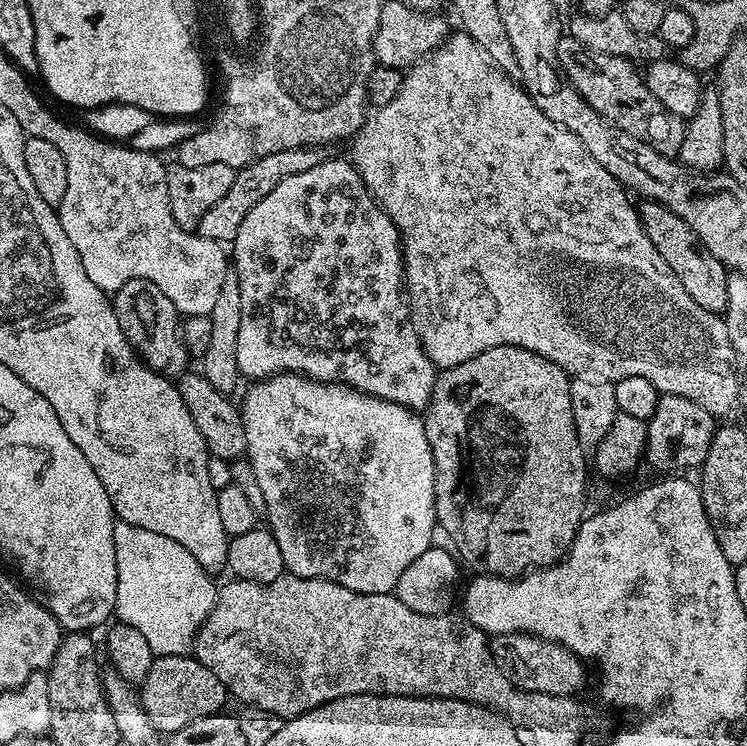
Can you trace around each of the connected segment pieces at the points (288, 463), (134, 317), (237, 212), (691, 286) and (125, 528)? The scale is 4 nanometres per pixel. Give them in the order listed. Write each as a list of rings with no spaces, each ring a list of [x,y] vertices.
[[[281,374],[278,376],[269,376],[266,380],[257,380],[251,385],[252,389],[244,396],[244,404],[240,408],[240,417],[244,423],[246,430],[246,460],[253,467],[255,477],[258,478],[259,488],[262,489],[265,499],[265,510],[263,515],[268,518],[267,527],[274,534],[274,538],[278,542],[278,550],[282,550],[282,562],[285,569],[293,576],[301,576],[302,578],[314,578],[315,580],[329,580],[338,586],[346,586],[346,590],[354,590],[358,594],[392,594],[395,593],[396,583],[402,574],[402,570],[406,570],[406,566],[410,566],[410,562],[414,562],[414,558],[419,558],[421,554],[426,554],[429,548],[433,547],[432,531],[438,527],[436,523],[436,467],[434,466],[434,454],[430,450],[430,442],[426,438],[426,430],[424,429],[424,421],[413,409],[406,406],[398,406],[394,402],[386,402],[377,396],[371,396],[365,392],[359,392],[356,388],[350,388],[347,384],[327,384],[321,380],[309,380],[306,376],[298,376],[295,374]]]
[[[126,282],[111,297],[111,301],[118,326],[122,326],[122,334],[147,368],[160,376],[176,378],[189,367],[190,357],[180,340],[181,313],[177,312],[174,302],[170,302],[170,298],[166,298],[166,294],[154,286],[154,282]]]
[[[313,146],[311,148],[280,148],[277,152],[267,152],[264,156],[257,156],[237,171],[234,183],[230,185],[230,190],[226,190],[223,198],[218,198],[206,214],[202,214],[202,222],[198,222],[195,231],[202,238],[210,238],[218,243],[227,245],[238,234],[238,226],[242,226],[246,214],[282,182],[282,178],[290,178],[294,174],[303,174],[306,170],[314,170],[326,158],[323,147]]]
[[[641,199],[638,211],[650,242],[654,242],[654,250],[658,250],[662,258],[666,258],[666,266],[670,266],[670,270],[674,270],[674,278],[678,278],[678,282],[686,286],[686,294],[690,294],[690,298],[694,298],[694,302],[698,302],[702,310],[723,314],[726,310],[726,282],[730,275],[729,269],[725,268],[722,262],[718,262],[718,258],[710,254],[710,250],[706,250],[702,238],[698,238],[698,234],[694,234],[694,230],[690,230],[690,226],[686,226],[686,222],[682,222],[682,218],[674,214],[674,210],[657,200]]]
[[[117,522],[114,526],[114,550],[118,566],[118,594],[116,595],[115,619],[122,624],[134,626],[150,642],[153,657],[186,656],[193,651],[196,643],[196,632],[214,610],[214,602],[218,591],[217,581],[202,566],[198,566],[198,558],[186,550],[186,546],[178,546],[174,538],[166,538],[162,534],[154,534],[154,530],[142,530],[138,526],[130,526]]]

